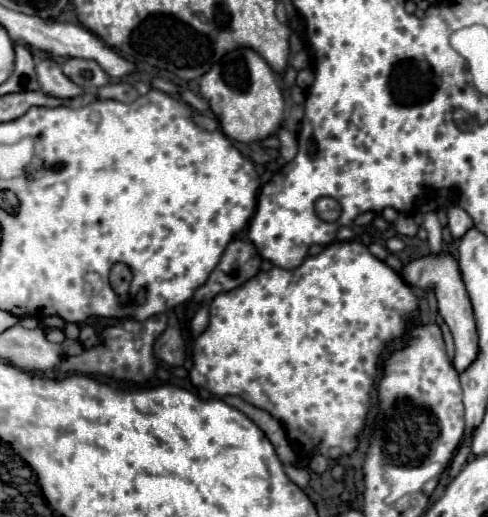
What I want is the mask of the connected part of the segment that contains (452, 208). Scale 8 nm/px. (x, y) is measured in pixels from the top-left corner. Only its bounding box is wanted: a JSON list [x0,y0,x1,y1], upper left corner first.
[446,205,472,237]

